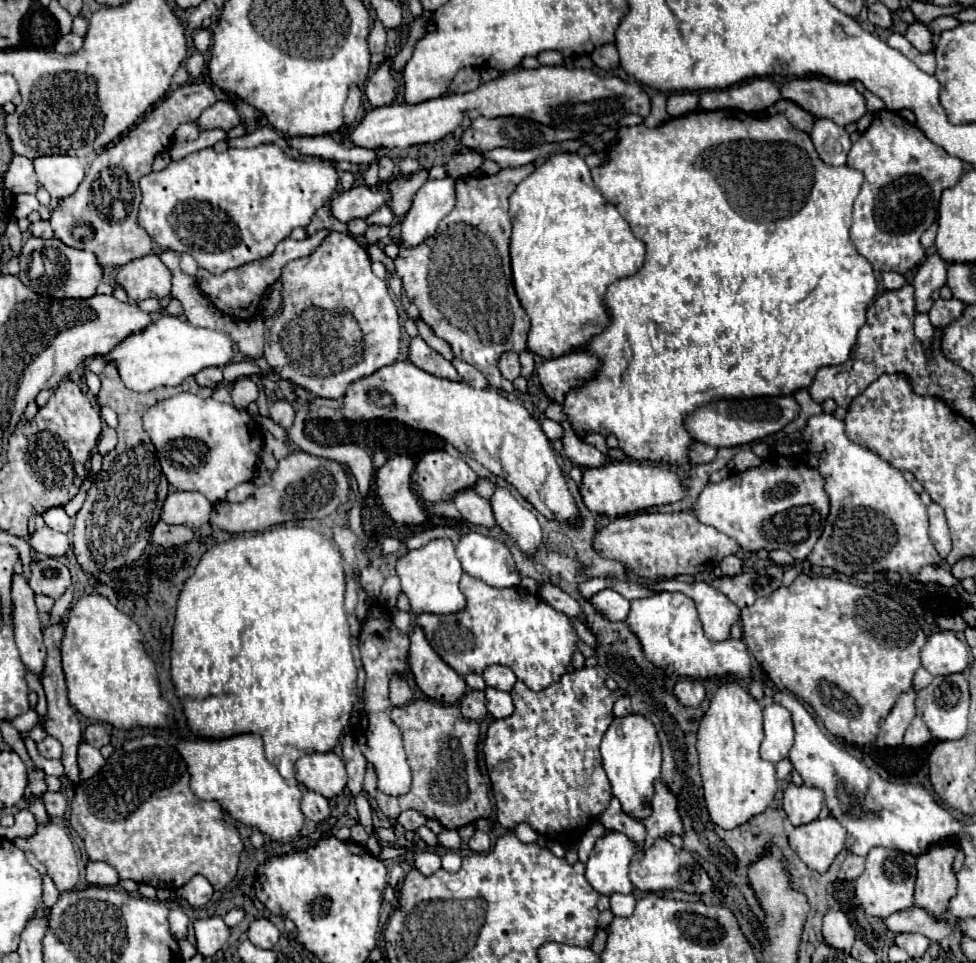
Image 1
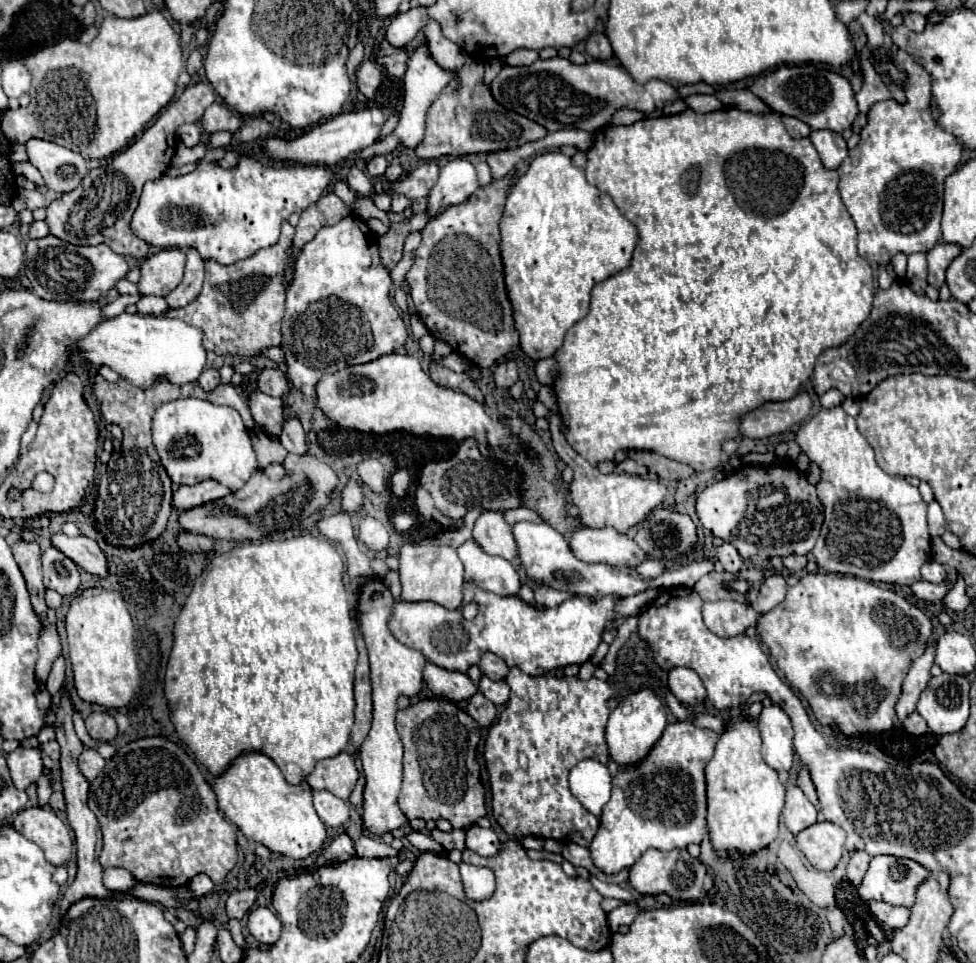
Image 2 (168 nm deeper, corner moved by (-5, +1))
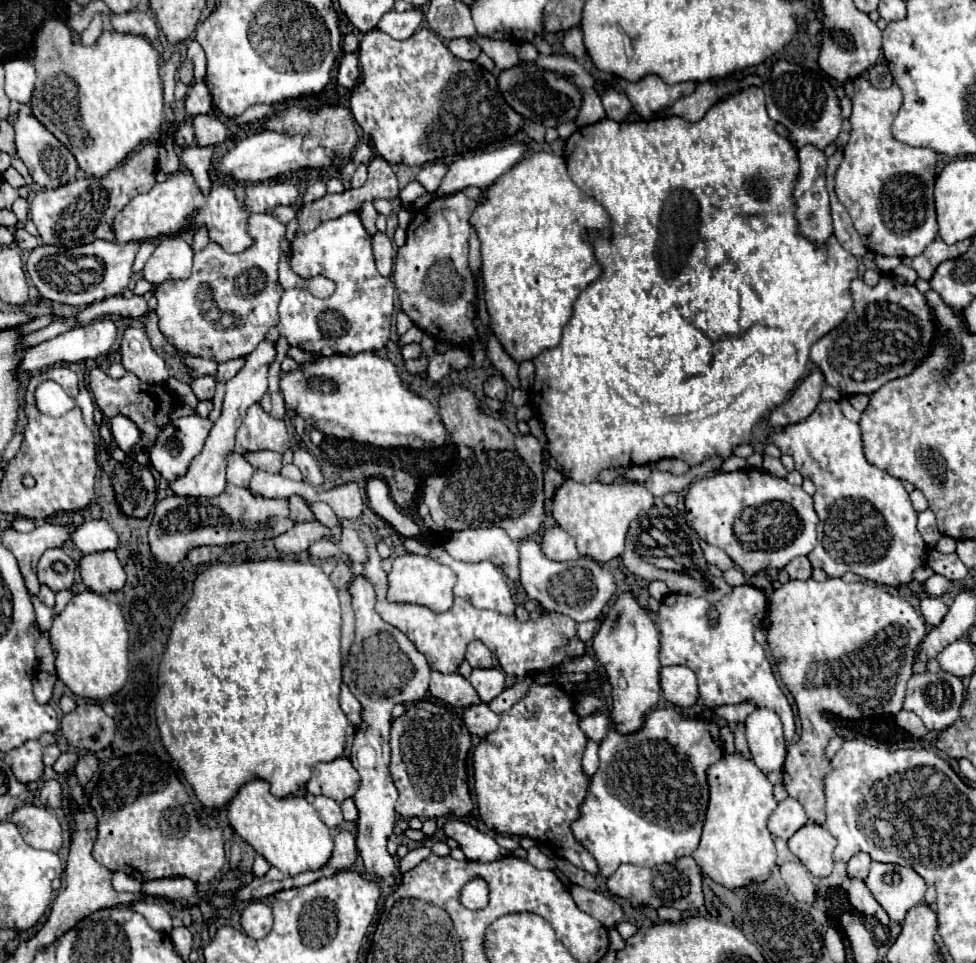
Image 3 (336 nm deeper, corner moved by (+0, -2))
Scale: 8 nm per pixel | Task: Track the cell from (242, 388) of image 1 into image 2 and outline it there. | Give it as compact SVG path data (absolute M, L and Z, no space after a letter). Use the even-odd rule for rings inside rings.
M263 370L257 378L257 388L269 396L285 396L289 392L289 380L283 370Z

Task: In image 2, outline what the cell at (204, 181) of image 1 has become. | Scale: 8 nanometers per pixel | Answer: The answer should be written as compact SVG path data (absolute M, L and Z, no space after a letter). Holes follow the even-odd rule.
M221 148L209 150L195 172L179 178L161 176L155 182L147 182L139 198L139 206L131 218L133 234L151 246L197 248L203 258L213 258L221 264L233 264L237 260L253 256L261 248L273 246L279 240L281 222L287 220L293 212L301 214L309 204L317 202L333 178L333 174L323 166L283 164L279 168L273 168L263 166L261 162L247 156L239 160L237 168L225 170L217 164L221 158L223 158Z

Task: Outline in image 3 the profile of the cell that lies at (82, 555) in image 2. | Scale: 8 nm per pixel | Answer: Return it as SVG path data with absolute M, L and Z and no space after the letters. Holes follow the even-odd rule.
M114 551L82 555L78 565L84 585L96 593L108 593L124 587L126 573Z

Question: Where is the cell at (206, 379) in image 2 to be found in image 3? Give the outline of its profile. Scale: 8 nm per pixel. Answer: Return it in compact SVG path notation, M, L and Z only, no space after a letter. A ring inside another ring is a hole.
M202 375L202 377L196 377L192 383L190 383L194 395L198 397L198 401L204 401L204 399L212 399L214 397L214 387L216 387L216 379L210 377L210 375Z

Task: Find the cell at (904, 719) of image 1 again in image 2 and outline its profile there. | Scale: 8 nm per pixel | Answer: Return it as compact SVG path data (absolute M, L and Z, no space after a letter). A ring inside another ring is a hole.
M927 646L925 654L921 654L921 658L917 658L903 682L903 694L895 706L897 710L897 718L905 720L911 712L915 712L915 704L919 700L919 694L925 690L929 678L931 678L931 666L935 662L935 646Z

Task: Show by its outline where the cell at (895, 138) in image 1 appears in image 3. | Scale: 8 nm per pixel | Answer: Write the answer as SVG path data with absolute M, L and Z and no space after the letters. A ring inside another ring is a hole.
M854 81L856 93L852 97L852 135L844 147L844 159L834 177L834 189L840 203L846 207L856 231L866 249L886 257L916 257L938 235L934 209L934 181L936 181L936 151L924 147L910 147L892 135L892 123L902 107L902 89L894 81L888 89L878 89L870 81Z

